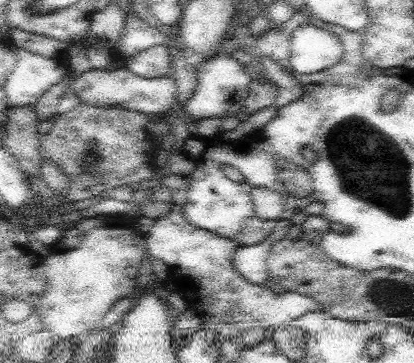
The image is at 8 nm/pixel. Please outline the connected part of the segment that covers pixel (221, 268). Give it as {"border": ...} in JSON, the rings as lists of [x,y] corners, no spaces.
{"border":[[[172,203],[170,212],[154,221],[144,237],[147,252],[152,259],[161,259],[167,265],[167,275],[173,280],[174,290],[200,317],[201,328],[214,331],[218,344],[240,337],[240,333],[248,329],[276,329],[289,325],[290,321],[302,317],[304,313],[324,311],[317,301],[300,292],[275,294],[269,284],[250,283],[232,263],[232,256],[238,251],[240,243],[188,224],[182,205]]]}

